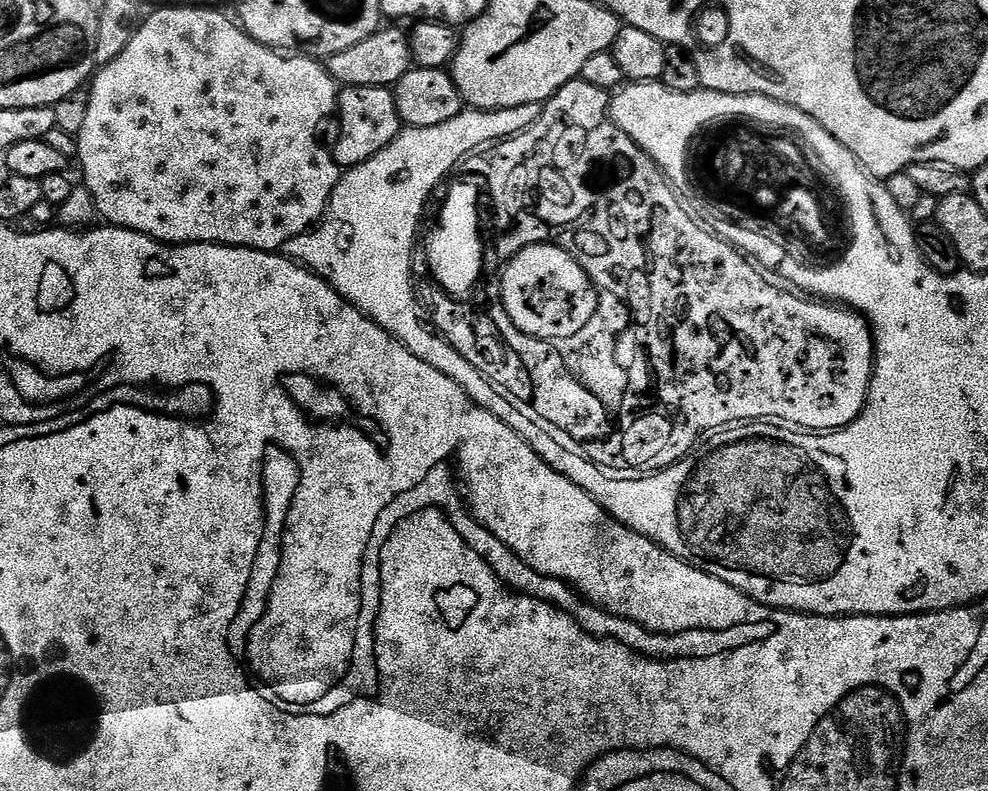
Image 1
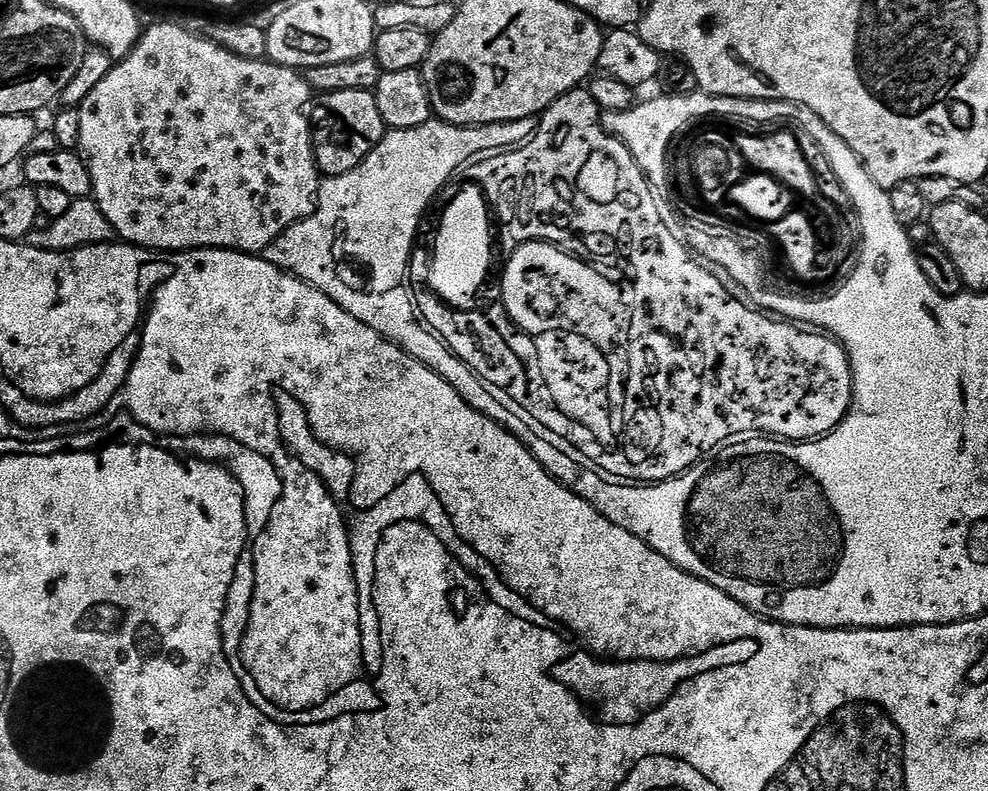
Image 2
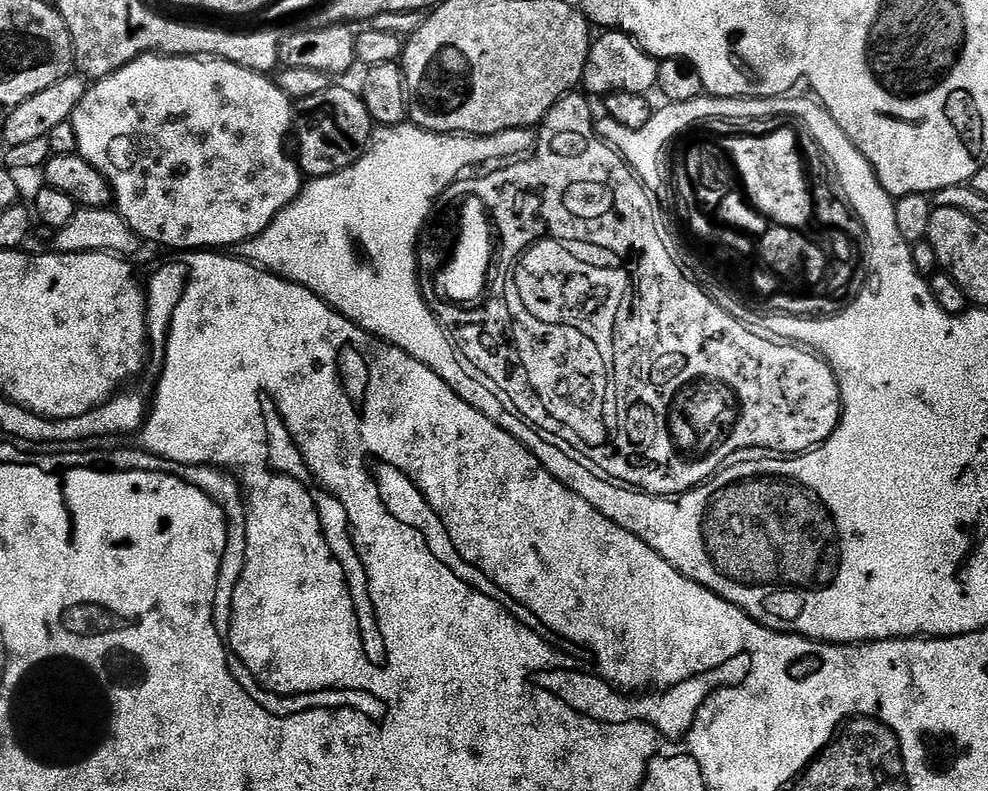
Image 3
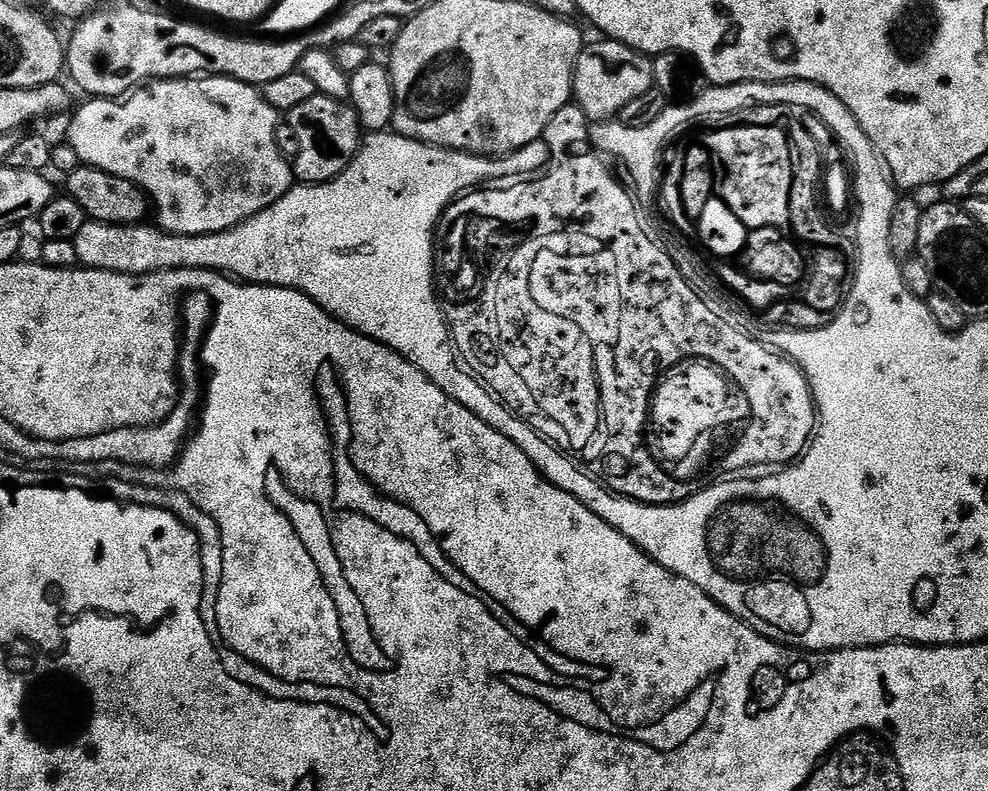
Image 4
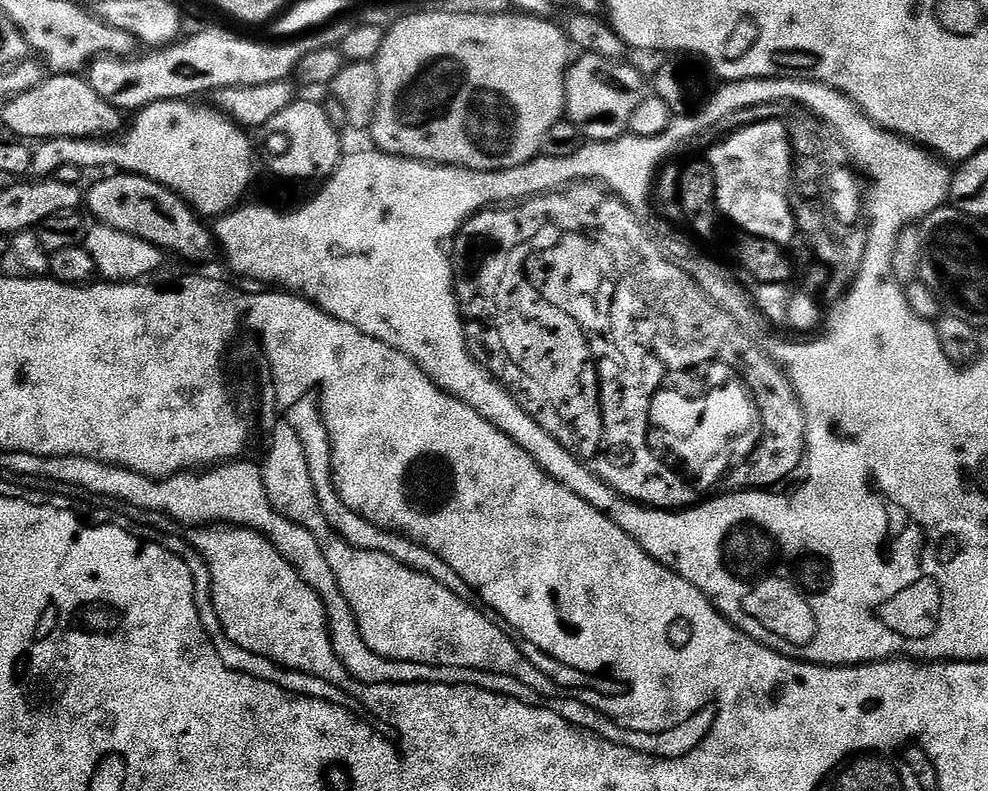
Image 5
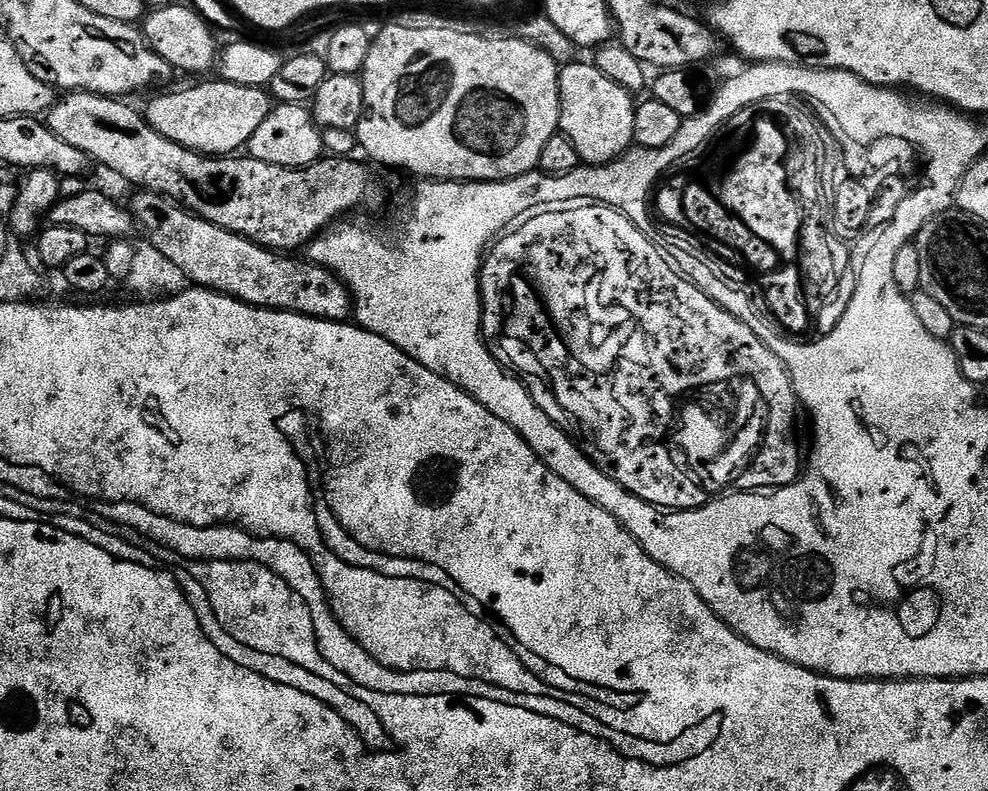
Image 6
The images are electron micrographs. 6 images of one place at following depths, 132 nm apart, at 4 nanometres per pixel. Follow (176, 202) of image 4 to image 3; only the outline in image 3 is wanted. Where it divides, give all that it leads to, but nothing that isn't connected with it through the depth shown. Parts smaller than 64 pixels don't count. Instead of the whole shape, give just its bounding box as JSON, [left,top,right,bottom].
[71,54,302,250]

